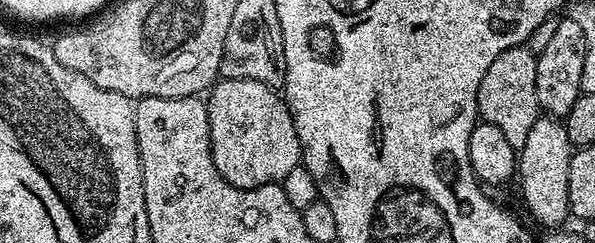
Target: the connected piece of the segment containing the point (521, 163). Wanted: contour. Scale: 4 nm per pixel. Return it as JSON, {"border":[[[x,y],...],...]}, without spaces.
{"border":[[[541,115],[530,127],[526,143],[518,149],[518,182],[528,213],[540,225],[560,227],[570,217],[570,159],[574,146],[566,135],[563,120],[551,115]]]}

